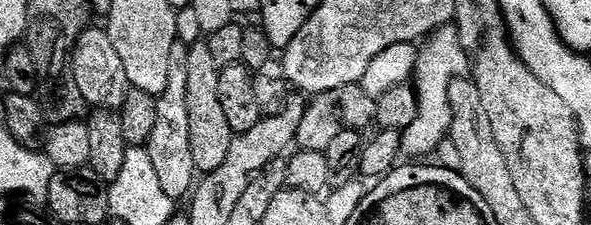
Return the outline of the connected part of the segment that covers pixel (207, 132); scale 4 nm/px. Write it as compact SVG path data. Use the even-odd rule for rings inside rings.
M204 40L195 42L185 57L185 98L183 98L183 104L189 116L193 168L201 175L223 167L223 159L227 159L227 151L231 151L231 143L235 136L231 123L227 123L227 118L223 115L223 107L219 104L220 74L221 69L211 55L211 47L208 43Z

